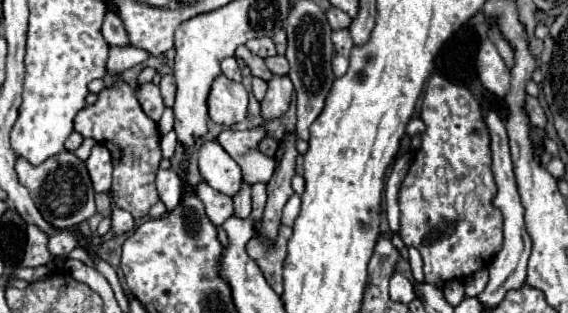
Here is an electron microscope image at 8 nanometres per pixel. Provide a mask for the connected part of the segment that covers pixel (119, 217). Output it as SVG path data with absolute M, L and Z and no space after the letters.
M113 203L112 206L111 219L113 219L113 227L111 227L111 231L107 233L107 237L113 237L113 235L117 235L117 233L131 231L133 225L135 225L135 223L133 223L133 215L131 215L129 211L119 209L115 203Z

